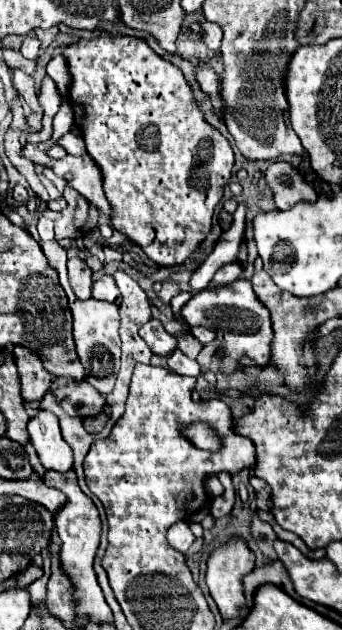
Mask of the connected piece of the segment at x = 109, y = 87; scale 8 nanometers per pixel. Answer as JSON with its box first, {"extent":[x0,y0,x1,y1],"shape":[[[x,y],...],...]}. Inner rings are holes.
{"extent":[62,31,234,267],"shape":[[[100,31],[92,39],[80,39],[78,43],[72,43],[72,45],[64,47],[62,55],[68,61],[68,71],[70,71],[68,103],[70,103],[72,111],[74,111],[74,125],[80,129],[80,133],[82,133],[82,137],[86,141],[88,155],[96,161],[96,165],[102,171],[104,193],[106,193],[110,209],[112,209],[112,215],[110,215],[112,225],[120,233],[124,233],[130,241],[134,241],[138,247],[142,247],[142,251],[148,255],[148,259],[154,261],[156,265],[160,265],[160,267],[178,267],[178,265],[182,265],[194,253],[194,249],[202,243],[202,239],[208,235],[214,207],[220,203],[220,199],[224,195],[224,187],[226,187],[226,183],[232,177],[234,153],[232,153],[232,147],[230,147],[228,139],[204,119],[204,113],[200,111],[200,107],[198,107],[198,103],[194,99],[192,87],[188,85],[184,73],[174,63],[170,63],[164,57],[156,55],[150,49],[150,45],[146,43],[146,39],[128,37],[128,35],[110,35],[108,31]]]}

